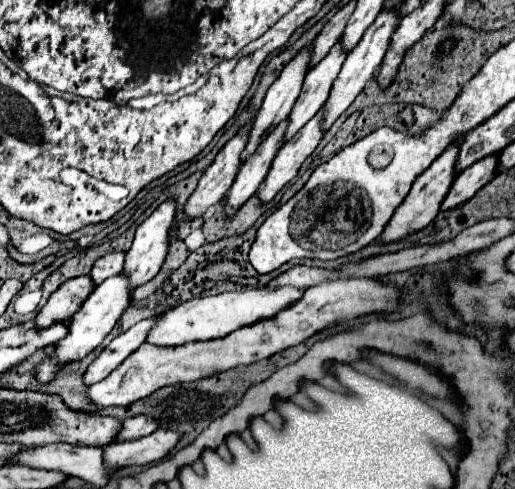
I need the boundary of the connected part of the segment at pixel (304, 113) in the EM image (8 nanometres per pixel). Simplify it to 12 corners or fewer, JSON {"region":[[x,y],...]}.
{"region":[[342,40],[308,70],[286,140],[328,100],[344,58]]}

